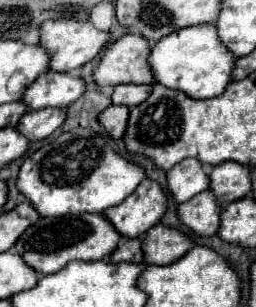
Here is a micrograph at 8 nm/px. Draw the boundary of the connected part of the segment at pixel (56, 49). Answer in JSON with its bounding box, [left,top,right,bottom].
[41,19,109,73]

